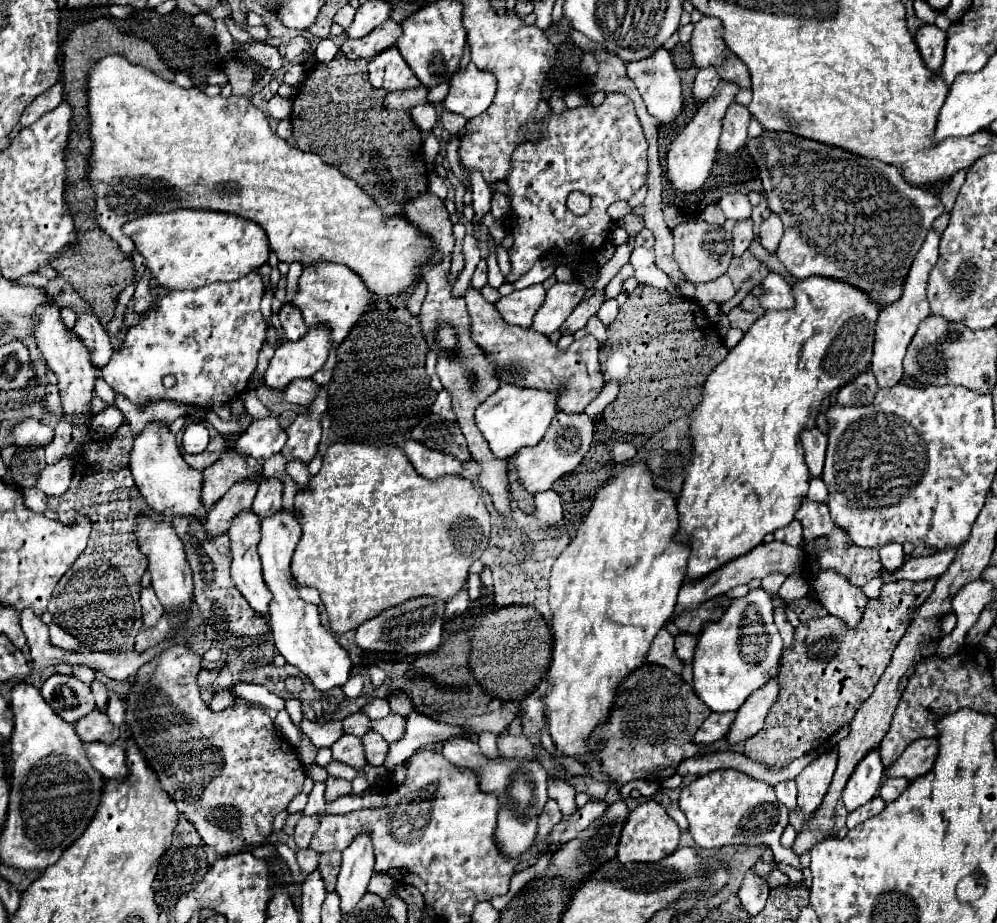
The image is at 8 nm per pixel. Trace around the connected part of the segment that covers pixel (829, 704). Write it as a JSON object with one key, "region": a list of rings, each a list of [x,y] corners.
{"region":[[[936,579],[886,583],[882,597],[868,601],[864,619],[854,631],[832,615],[802,623],[794,631],[792,647],[782,653],[778,699],[770,707],[762,731],[744,743],[744,755],[764,765],[782,767],[820,747],[842,725],[850,723],[888,667],[914,607],[932,595],[934,585]]]}

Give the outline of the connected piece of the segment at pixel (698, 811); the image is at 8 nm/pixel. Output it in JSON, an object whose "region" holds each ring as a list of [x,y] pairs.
{"region":[[[712,771],[696,777],[682,787],[678,805],[688,819],[688,829],[702,849],[716,849],[724,845],[768,845],[776,857],[786,851],[780,845],[784,827],[788,825],[788,809],[776,799],[774,787],[756,781],[740,771]]]}

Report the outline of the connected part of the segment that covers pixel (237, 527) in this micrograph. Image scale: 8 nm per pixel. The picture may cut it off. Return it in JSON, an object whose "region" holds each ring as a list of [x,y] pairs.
{"region":[[[244,511],[232,521],[232,527],[230,527],[228,535],[230,535],[230,543],[232,543],[232,581],[238,587],[238,591],[246,597],[250,607],[256,613],[266,615],[268,605],[272,601],[272,593],[262,579],[262,565],[260,565],[260,557],[258,557],[258,551],[256,551],[258,543],[260,543],[260,521],[254,521],[254,513]]]}

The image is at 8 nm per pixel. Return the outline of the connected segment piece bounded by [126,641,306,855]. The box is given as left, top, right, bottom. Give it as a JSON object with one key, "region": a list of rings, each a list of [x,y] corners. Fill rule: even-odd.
{"region":[[[188,641],[168,643],[158,657],[130,679],[132,685],[126,695],[126,727],[144,759],[158,775],[162,789],[170,793],[178,813],[192,821],[206,845],[216,849],[220,855],[228,855],[242,851],[244,845],[262,843],[274,833],[274,817],[302,791],[306,775],[300,759],[296,757],[296,749],[276,735],[274,721],[262,707],[234,703],[232,707],[214,712],[204,705],[196,683],[200,661],[202,657],[190,649]],[[244,795],[248,795],[250,803],[242,803]]]}

